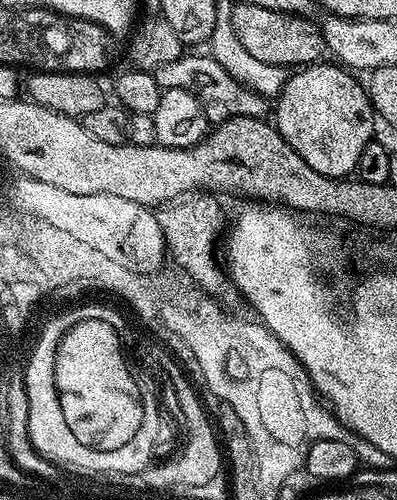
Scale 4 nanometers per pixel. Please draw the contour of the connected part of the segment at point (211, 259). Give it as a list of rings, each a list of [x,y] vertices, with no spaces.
[[[204,193],[182,195],[179,199],[161,206],[156,211],[156,220],[162,229],[164,242],[176,266],[188,274],[213,299],[218,301],[218,293],[222,293],[228,305],[228,297],[238,297],[238,293],[230,293],[232,284],[218,258],[218,243],[217,247],[215,243],[216,234],[220,230],[220,234],[225,230],[226,219],[224,223],[223,209],[212,207],[208,199],[211,198]]]

